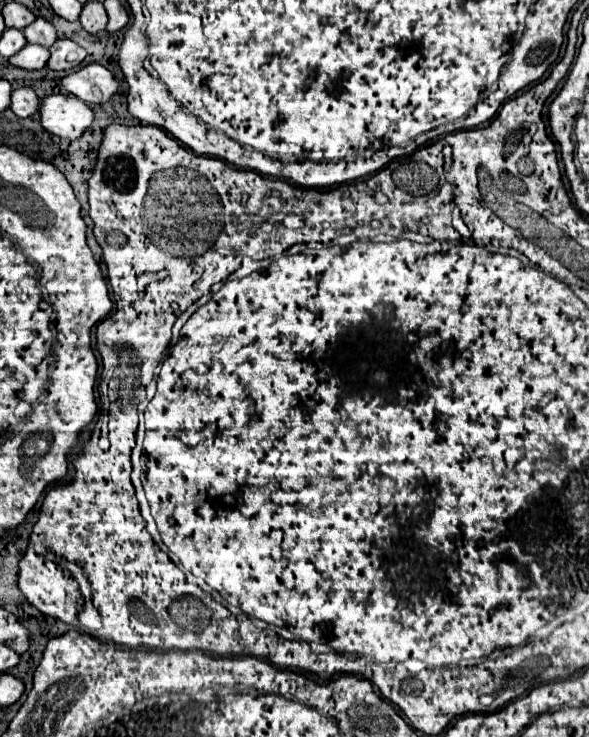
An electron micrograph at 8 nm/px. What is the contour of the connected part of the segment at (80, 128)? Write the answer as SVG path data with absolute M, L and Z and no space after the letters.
M48 96L40 102L40 114L42 114L42 126L66 140L80 140L82 134L92 126L94 112L88 104L74 96Z

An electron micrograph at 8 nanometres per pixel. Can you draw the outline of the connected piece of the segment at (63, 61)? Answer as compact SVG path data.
M56 40L50 48L50 60L48 60L48 68L58 70L58 72L66 72L66 70L74 70L82 64L82 60L86 58L86 50L82 46L78 46L72 40Z

